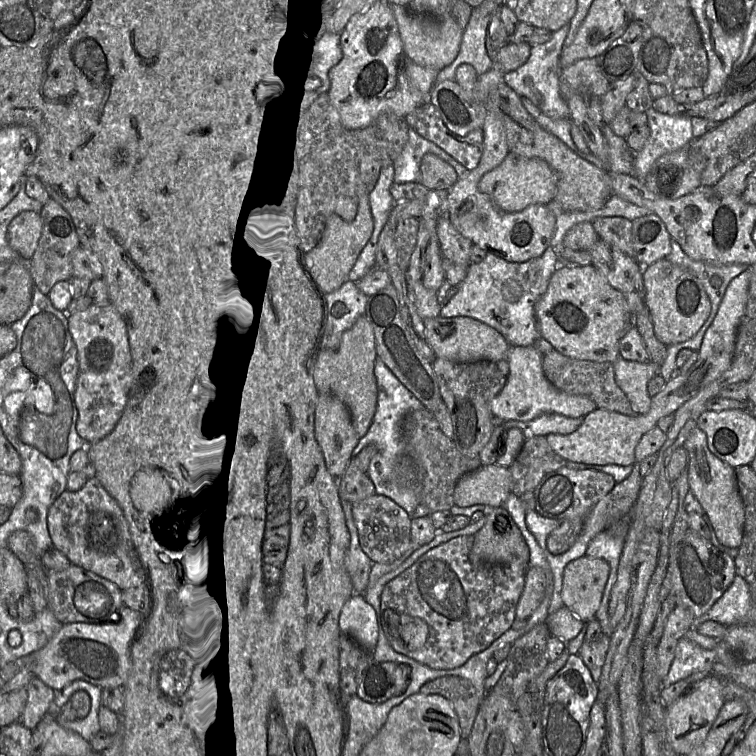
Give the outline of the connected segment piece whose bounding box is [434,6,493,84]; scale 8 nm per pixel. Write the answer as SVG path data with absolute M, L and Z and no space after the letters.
M474 7L466 28L463 31L459 53L454 61L442 68L437 75L434 84L443 81L455 81L455 72L461 64L470 64L476 73L481 75L493 68L486 49L486 37L492 14L478 12Z

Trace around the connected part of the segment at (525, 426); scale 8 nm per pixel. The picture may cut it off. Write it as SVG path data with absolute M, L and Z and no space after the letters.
M545 413L529 421L520 421L520 426L514 426L523 432L525 440L534 436L549 434L568 435L582 423L582 418L571 418L555 413Z

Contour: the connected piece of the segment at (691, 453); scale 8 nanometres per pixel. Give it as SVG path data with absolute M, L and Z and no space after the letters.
M699 427L692 430L682 447L687 451L688 456L689 490L703 508L720 543L729 548L739 548L744 532L745 510L734 468L710 452L707 437Z

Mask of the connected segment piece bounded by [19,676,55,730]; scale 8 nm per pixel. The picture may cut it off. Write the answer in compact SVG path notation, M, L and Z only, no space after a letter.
M34 676L28 686L27 700L20 717L21 723L30 730L35 729L43 716L48 712L55 690Z

